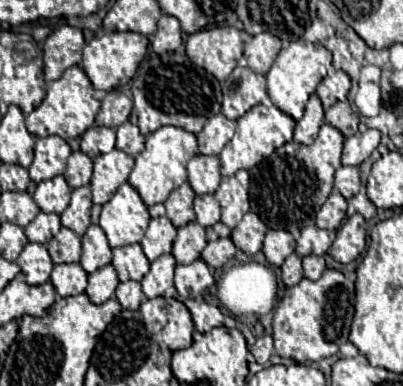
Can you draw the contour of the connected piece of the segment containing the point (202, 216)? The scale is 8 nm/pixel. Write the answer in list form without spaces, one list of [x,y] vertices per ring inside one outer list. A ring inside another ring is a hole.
[[[210,194],[194,198],[194,212],[196,212],[196,222],[204,228],[214,226],[220,220],[220,204]]]

